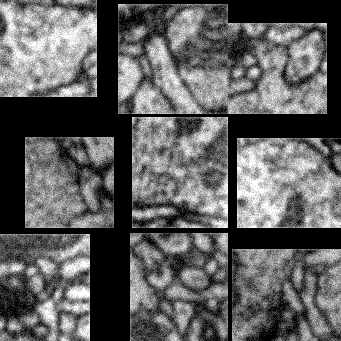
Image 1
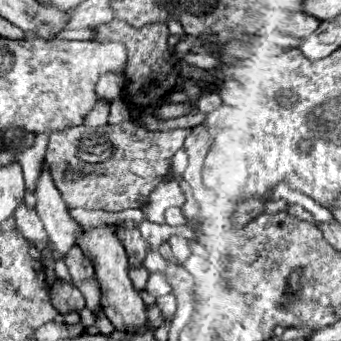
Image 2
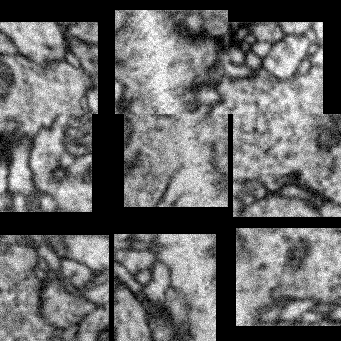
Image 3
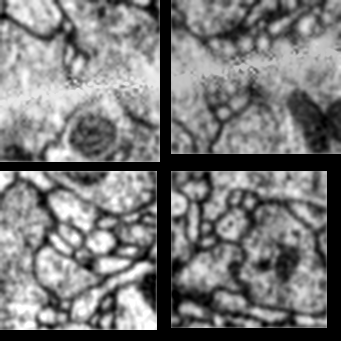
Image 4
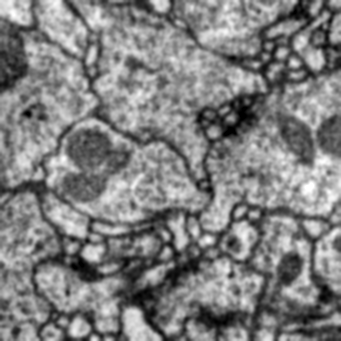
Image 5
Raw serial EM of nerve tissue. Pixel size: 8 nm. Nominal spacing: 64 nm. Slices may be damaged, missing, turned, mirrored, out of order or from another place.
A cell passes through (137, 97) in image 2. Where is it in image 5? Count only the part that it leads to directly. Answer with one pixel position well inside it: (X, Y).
(155, 81)

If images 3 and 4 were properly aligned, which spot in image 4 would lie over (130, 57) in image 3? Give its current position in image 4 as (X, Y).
(102, 29)

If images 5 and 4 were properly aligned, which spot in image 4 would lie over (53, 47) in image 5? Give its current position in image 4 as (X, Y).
(29, 39)

